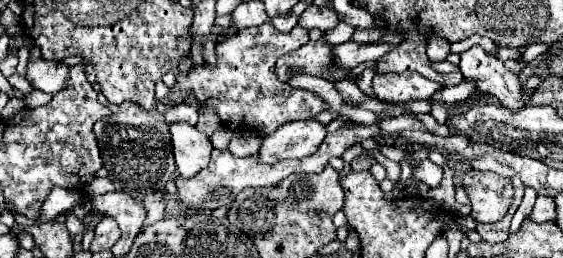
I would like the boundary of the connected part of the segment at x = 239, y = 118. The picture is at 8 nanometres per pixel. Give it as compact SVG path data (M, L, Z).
M270 21L258 27L242 29L232 37L226 37L216 43L216 65L202 65L190 69L188 73L180 73L176 77L176 85L164 97L166 109L182 105L192 95L198 105L210 107L218 113L220 121L230 127L248 127L256 129L264 135L274 133L280 125L294 119L314 119L318 113L324 111L326 101L306 89L294 89L288 83L282 83L274 75L276 59L284 53L296 51L308 43L308 29L296 25L290 33L280 33L274 29Z

